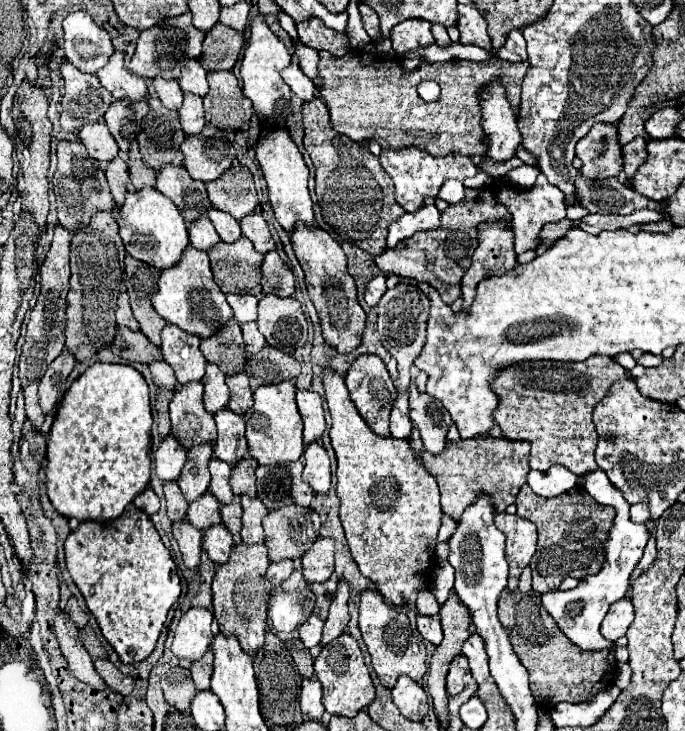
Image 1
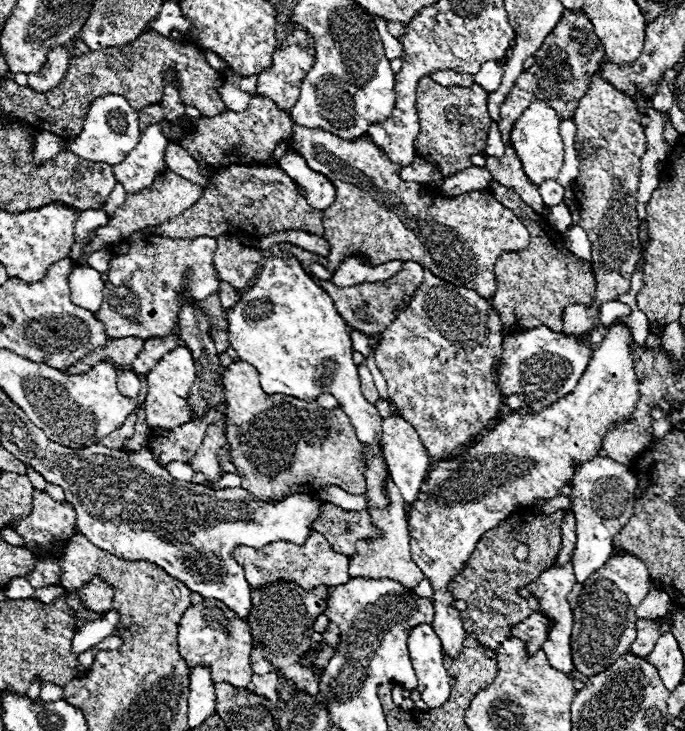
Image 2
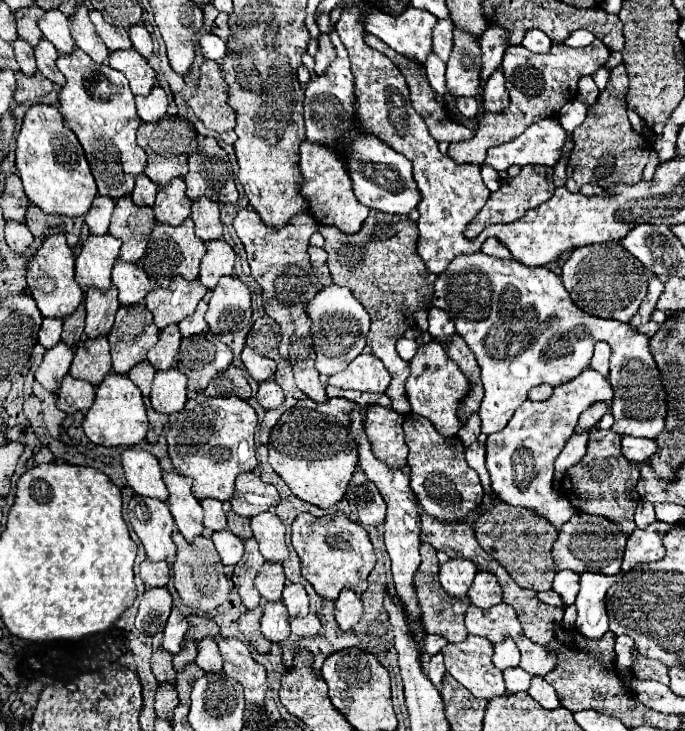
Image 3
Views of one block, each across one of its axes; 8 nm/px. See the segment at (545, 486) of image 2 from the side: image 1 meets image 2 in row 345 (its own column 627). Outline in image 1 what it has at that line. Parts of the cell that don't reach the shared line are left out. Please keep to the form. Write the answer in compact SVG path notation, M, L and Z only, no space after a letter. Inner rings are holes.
M628 598L612 604L604 622L602 622L602 636L610 642L616 642L620 636L626 636L628 626L634 620L634 608Z

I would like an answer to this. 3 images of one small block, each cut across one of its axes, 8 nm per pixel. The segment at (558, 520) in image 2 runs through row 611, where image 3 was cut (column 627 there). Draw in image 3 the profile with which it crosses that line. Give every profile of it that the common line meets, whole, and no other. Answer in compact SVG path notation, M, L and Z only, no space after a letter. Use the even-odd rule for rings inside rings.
M612 430L592 432L592 440L588 440L588 452L580 464L568 468L562 480L562 492L570 492L568 498L572 506L586 514L596 514L612 520L612 524L620 526L620 530L630 536L636 528L634 510L640 502L636 492L636 484L640 480L640 470L630 466L628 460L620 454L620 434Z

